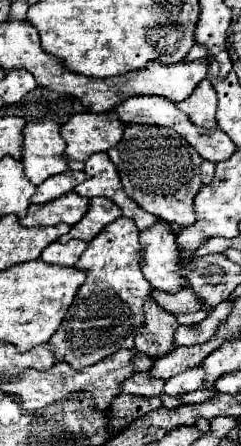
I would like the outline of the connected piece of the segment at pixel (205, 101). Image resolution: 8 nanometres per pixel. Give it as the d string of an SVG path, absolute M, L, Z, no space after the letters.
M203 79L195 91L191 93L191 97L187 97L187 101L181 101L177 105L197 127L203 129L217 129L217 121L215 121L215 107L217 107L217 97L215 91L211 89L211 83L207 79Z

